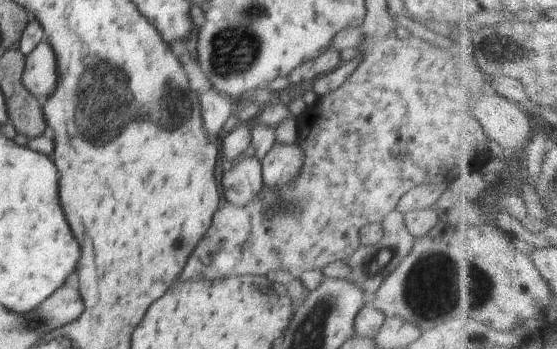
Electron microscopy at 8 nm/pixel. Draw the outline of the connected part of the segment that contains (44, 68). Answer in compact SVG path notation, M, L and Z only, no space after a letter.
M43 39L25 56L23 86L42 103L55 92L58 78L55 51L49 42Z

